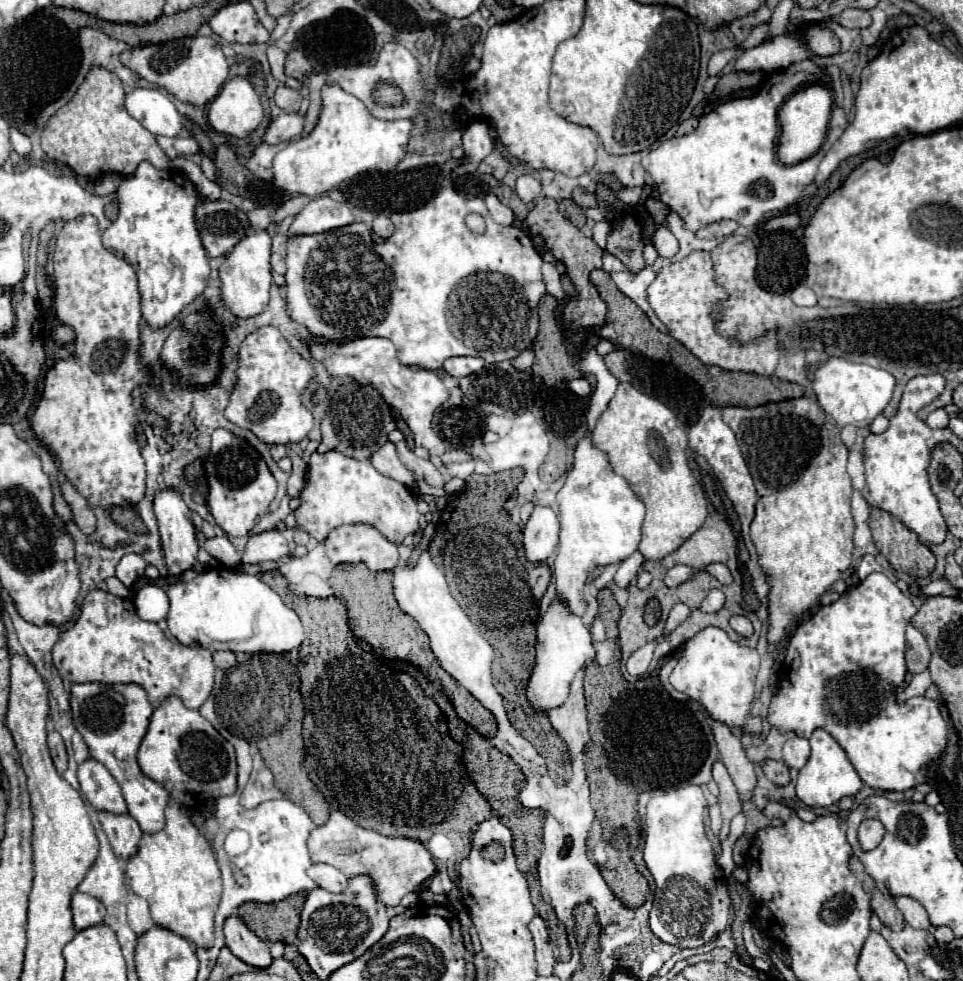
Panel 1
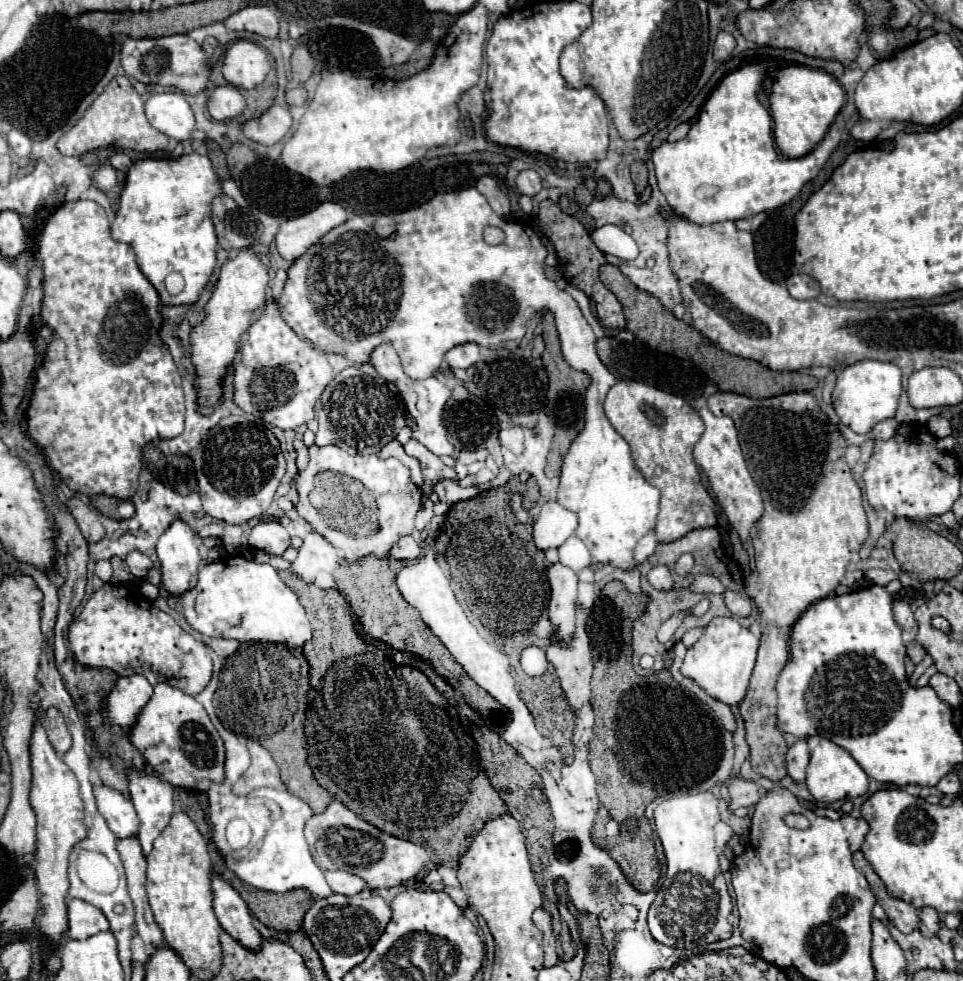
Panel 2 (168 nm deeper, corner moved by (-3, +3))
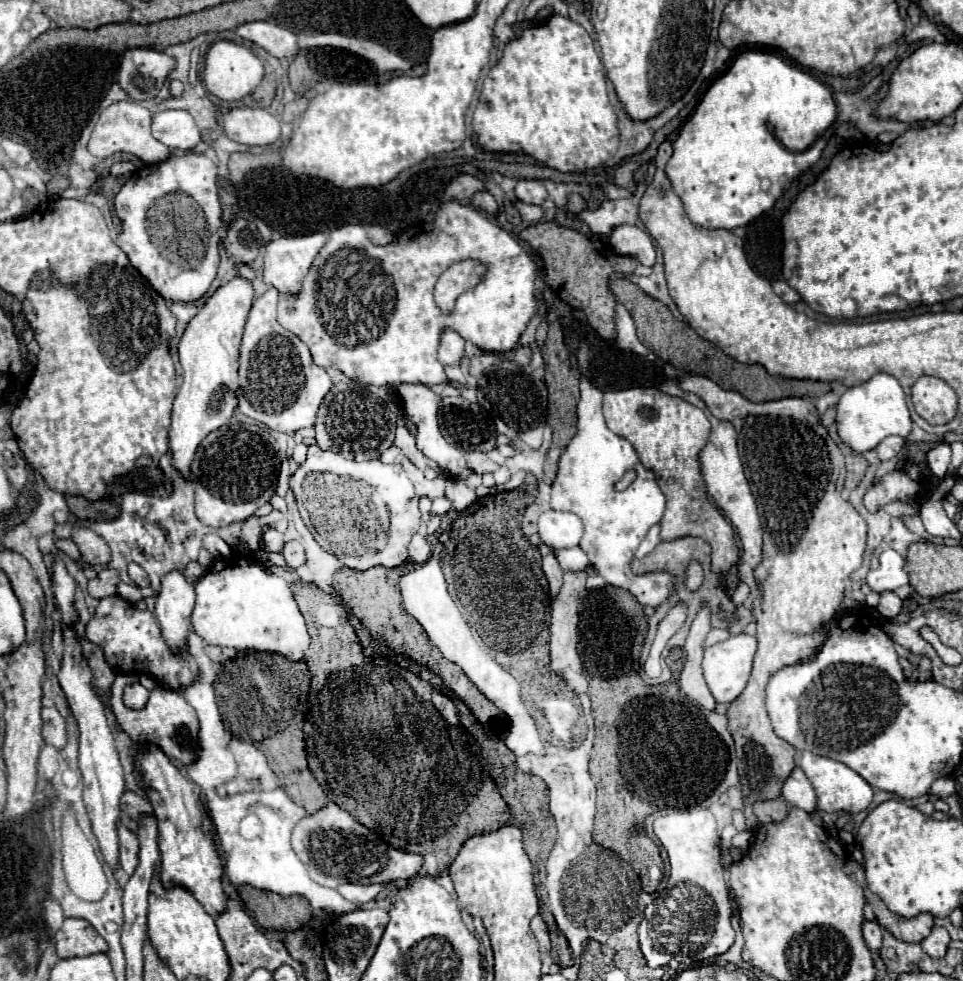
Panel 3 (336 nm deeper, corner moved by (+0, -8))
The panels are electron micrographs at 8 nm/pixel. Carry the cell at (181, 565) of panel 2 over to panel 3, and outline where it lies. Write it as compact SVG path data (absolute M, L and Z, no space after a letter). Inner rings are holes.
M170 569L162 577L162 589L156 597L156 619L160 621L166 643L182 651L194 609L194 585L188 583L184 571Z

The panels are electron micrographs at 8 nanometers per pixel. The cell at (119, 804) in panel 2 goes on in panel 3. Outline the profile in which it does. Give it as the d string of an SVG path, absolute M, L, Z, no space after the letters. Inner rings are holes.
M120 823L118 839L120 839L120 865L128 875L132 875L138 865L138 837Z

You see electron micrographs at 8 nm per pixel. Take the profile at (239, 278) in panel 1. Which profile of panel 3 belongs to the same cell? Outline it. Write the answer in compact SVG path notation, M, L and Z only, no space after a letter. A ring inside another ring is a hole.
M234 277L206 301L202 311L188 323L180 343L178 357L182 365L182 387L174 399L170 425L170 451L174 467L190 477L190 463L202 439L228 423L236 409L238 389L238 347L246 317L254 301L254 285L244 277Z

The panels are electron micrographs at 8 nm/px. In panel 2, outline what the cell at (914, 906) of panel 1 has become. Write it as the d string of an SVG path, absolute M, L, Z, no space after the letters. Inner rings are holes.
M923 908L921 910L921 924L919 924L919 930L923 936L935 936L941 928L941 920L939 920L939 914L933 910L933 908Z

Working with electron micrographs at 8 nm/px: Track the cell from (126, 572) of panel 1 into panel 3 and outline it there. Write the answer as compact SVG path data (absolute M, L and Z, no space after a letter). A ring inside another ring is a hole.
M130 563L130 565L128 565L128 575L130 575L130 579L132 579L138 587L148 587L148 585L150 585L150 579L146 579L146 571L144 571L140 565L136 565L136 563Z

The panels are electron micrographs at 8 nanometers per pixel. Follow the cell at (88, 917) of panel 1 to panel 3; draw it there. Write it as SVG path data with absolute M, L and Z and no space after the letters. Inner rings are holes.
M64 919L64 925L56 933L58 957L84 957L100 951L108 951L106 941L84 919Z

